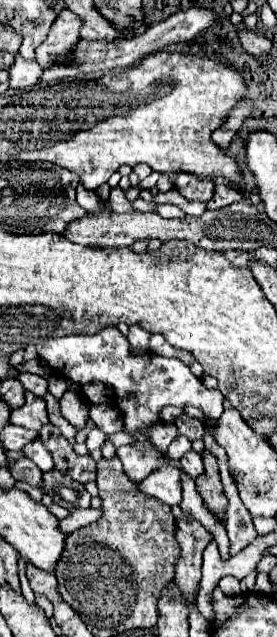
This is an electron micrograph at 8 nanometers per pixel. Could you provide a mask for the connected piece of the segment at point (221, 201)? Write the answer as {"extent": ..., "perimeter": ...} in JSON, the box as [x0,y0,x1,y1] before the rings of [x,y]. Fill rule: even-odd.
{"extent":[206,184,242,210],"perimeter":[[[216,184],[214,196],[206,206],[208,206],[208,210],[216,210],[216,208],[228,206],[232,202],[240,202],[240,200],[242,200],[242,196],[240,196],[238,190],[234,192],[234,188],[228,188],[226,184]]]}

